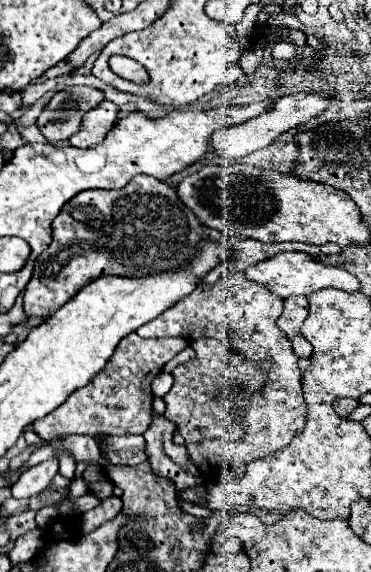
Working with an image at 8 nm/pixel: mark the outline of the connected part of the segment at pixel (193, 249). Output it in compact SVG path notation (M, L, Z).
M137 174L125 188L121 190L87 190L79 192L79 196L71 198L59 212L53 224L53 242L51 246L33 262L33 276L25 288L25 314L27 316L39 316L49 318L53 316L65 302L69 302L83 286L89 282L101 278L101 276L145 276L145 274L159 274L159 272L179 272L187 270L189 262L199 252L199 242L227 242L235 250L233 256L219 266L215 266L207 276L201 278L201 282L217 282L223 276L231 276L231 272L247 270L249 266L267 260L283 250L299 250L313 256L319 254L335 254L341 248L337 244L297 244L297 242L277 242L277 244L265 244L253 238L229 238L223 232L209 230L203 224L197 222L195 214L179 200L175 188L163 184L161 180L155 180L147 174Z

